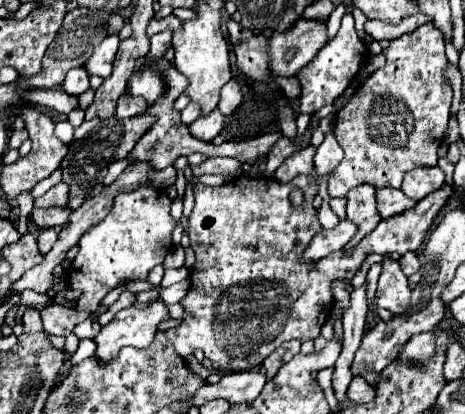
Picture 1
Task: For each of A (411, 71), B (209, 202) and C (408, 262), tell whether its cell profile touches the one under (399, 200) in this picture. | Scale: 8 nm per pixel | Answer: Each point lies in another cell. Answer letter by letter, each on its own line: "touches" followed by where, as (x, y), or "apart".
A: touches (388, 186)
B: touches (399, 212)
C: apart

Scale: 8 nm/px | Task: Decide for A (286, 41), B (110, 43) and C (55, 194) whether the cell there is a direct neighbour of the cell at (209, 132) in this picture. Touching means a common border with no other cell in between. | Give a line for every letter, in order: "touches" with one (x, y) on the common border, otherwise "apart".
A: apart
B: apart
C: apart

